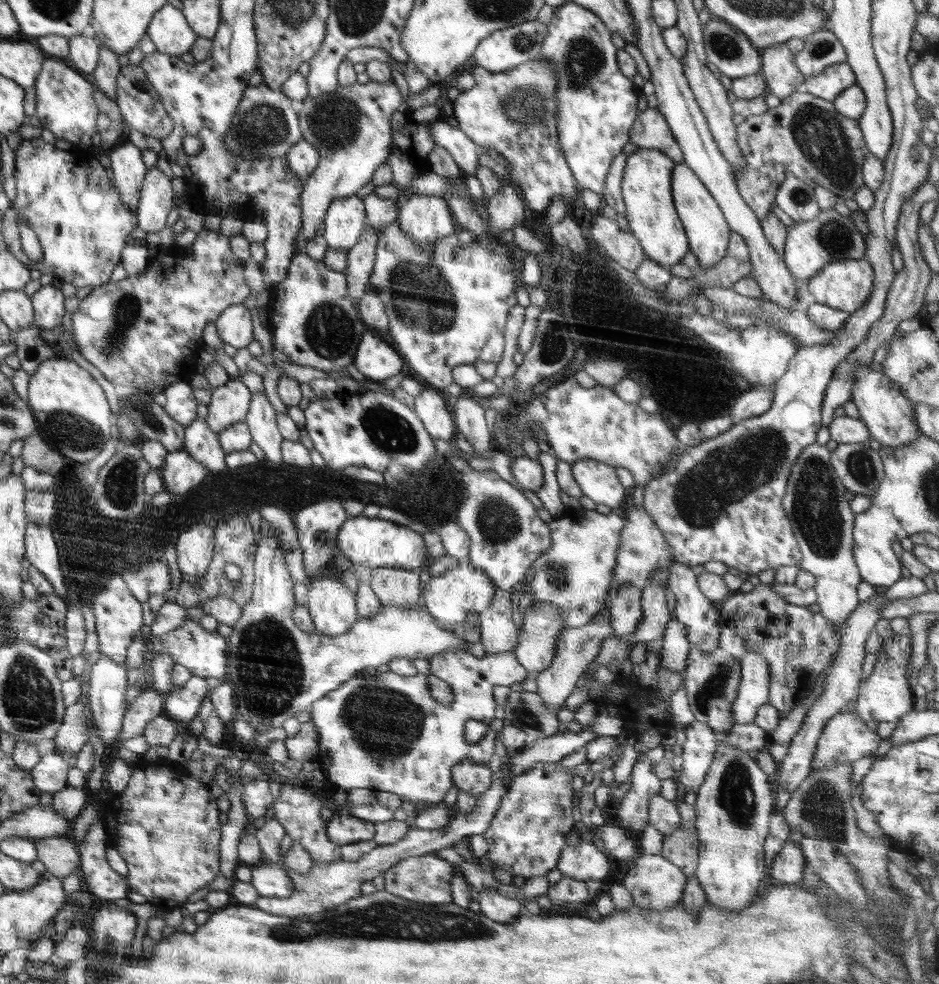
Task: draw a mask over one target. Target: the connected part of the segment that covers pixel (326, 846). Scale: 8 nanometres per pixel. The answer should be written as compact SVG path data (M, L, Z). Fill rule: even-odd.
M295 783L282 784L280 794L273 803L275 819L282 824L285 833L290 836L292 841L300 842L300 845L313 858L314 864L336 862L337 860L356 862L362 856L377 848L376 840L372 839L344 844L344 846L338 846L338 844L330 842L327 835L327 823L320 814L320 809L325 800L319 794L316 786L296 785Z

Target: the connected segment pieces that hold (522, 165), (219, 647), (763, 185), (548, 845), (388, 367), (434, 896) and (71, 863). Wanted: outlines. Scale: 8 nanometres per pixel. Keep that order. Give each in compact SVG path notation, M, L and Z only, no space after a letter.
M532 59L524 64L518 65L516 68L511 68L506 72L490 72L485 68L475 66L471 70L471 74L476 82L473 88L470 90L466 90L466 92L461 92L459 94L459 98L456 98L454 102L452 102L453 106L453 117L458 120L458 128L462 130L468 138L474 142L474 144L478 145L480 148L485 149L494 149L499 156L501 156L506 162L507 166L501 166L497 164L494 160L492 160L489 156L481 155L478 158L477 167L488 167L488 169L494 171L502 180L513 184L519 192L522 192L522 198L525 204L525 208L527 208L530 212L534 213L534 215L538 215L543 217L546 215L546 211L548 206L553 202L554 198L563 198L567 203L567 206L572 210L571 215L579 215L576 211L576 207L573 205L576 202L576 188L577 184L575 183L572 171L568 168L568 164L566 164L566 160L564 158L564 154L562 154L562 148L560 148L560 144L558 144L558 126L556 126L556 117L558 117L558 104L556 104L556 99L554 99L554 93L556 93L556 73L553 69L553 66L550 63L547 63L544 59Z
M188 607L186 614L186 621L184 621L184 625L180 626L180 628L153 638L153 649L155 652L160 650L169 652L175 662L190 670L192 675L204 678L226 677L226 669L229 665L227 638L217 632L206 632L198 625L198 620L202 618L202 612L198 608Z
M798 90L792 96L782 99L776 108L762 115L746 117L742 124L738 124L736 134L736 142L746 160L746 167L734 170L735 183L740 196L760 221L771 213L770 209L775 206L776 188L784 182L787 175L795 175L800 180L810 182L814 187L823 186L834 193L837 198L844 199L852 199L858 187L864 185L861 168L869 151L863 132L856 119L840 115L833 102L829 100Z
M539 762L526 772L512 777L507 793L501 798L501 804L491 818L490 826L483 832L488 844L488 860L493 866L526 879L545 876L557 868L561 850L565 848L565 834L575 823L572 819L572 802L576 796L571 785L573 776L570 769L563 769L556 763Z
M366 329L352 364L366 378L382 382L402 372L404 361L399 351L376 333Z
M433 853L409 856L404 860L399 860L394 866L383 872L385 878L384 890L403 899L420 903L450 903L453 902L451 880L455 867L456 865Z
M45 837L32 840L37 851L37 860L44 863L47 871L54 876L67 877L81 864L81 856L76 862L76 850L70 837Z

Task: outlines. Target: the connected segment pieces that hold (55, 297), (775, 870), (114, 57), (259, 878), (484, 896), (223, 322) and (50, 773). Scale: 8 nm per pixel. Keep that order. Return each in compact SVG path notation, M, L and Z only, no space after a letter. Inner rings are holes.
M42 285L33 294L33 303L36 312L34 322L40 329L53 329L60 325L64 318L64 294L56 290L54 285Z
M790 838L784 843L782 850L774 858L771 866L771 876L781 883L797 883L803 878L806 869L806 859L799 843Z
M104 43L99 44L99 61L91 76L94 84L107 98L115 99L117 90L117 77L121 69L118 55L113 53Z
M278 863L251 868L251 885L259 896L282 898L293 894L294 885L287 872Z
M494 888L479 894L479 904L484 916L496 922L510 922L523 913L526 900L501 896Z
M233 304L214 322L218 336L237 349L247 347L253 340L252 316L248 309L245 304Z
M56 749L41 757L30 771L38 789L53 795L67 786L69 770L67 758Z

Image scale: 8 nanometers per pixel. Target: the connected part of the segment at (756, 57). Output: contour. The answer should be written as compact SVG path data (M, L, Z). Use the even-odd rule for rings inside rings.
M712 16L703 27L703 41L707 60L715 64L721 74L730 79L760 74L762 51L736 27Z

